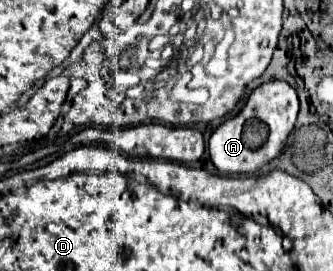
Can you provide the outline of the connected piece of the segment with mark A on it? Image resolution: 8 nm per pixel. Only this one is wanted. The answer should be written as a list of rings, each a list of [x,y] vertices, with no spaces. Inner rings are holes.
[[[270,80],[260,84],[250,92],[244,108],[234,118],[220,124],[210,136],[210,144],[208,144],[210,160],[224,174],[256,172],[260,166],[264,166],[264,162],[270,162],[282,152],[286,138],[294,128],[296,114],[298,114],[298,96],[288,82]],[[254,118],[264,122],[268,130],[256,130],[256,122],[250,122]]]

